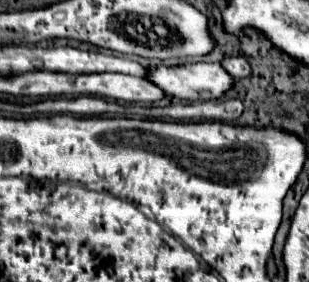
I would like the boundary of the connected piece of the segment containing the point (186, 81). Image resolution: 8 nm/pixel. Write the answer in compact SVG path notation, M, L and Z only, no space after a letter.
M182 64L182 66L156 66L150 70L150 82L166 94L180 100L216 100L230 86L232 76L220 64Z

